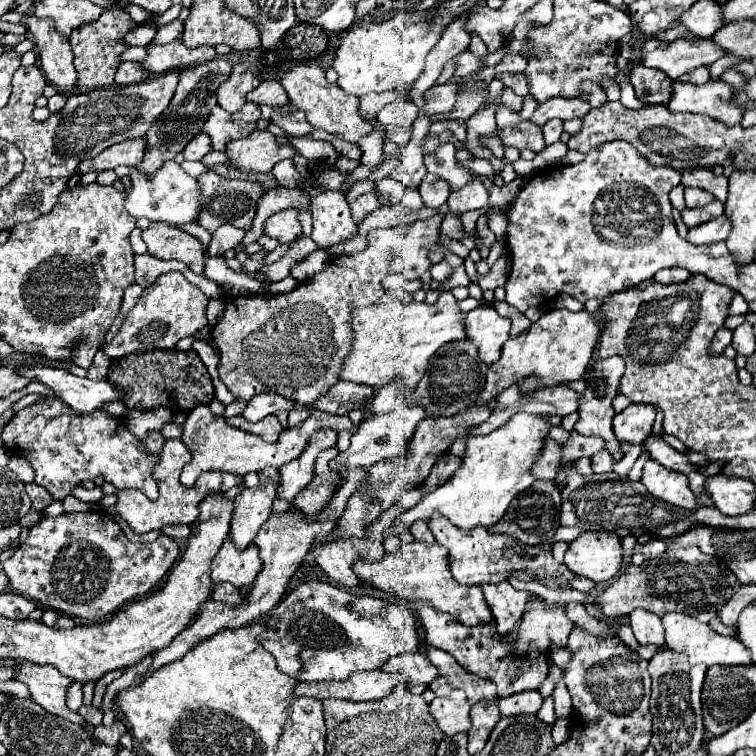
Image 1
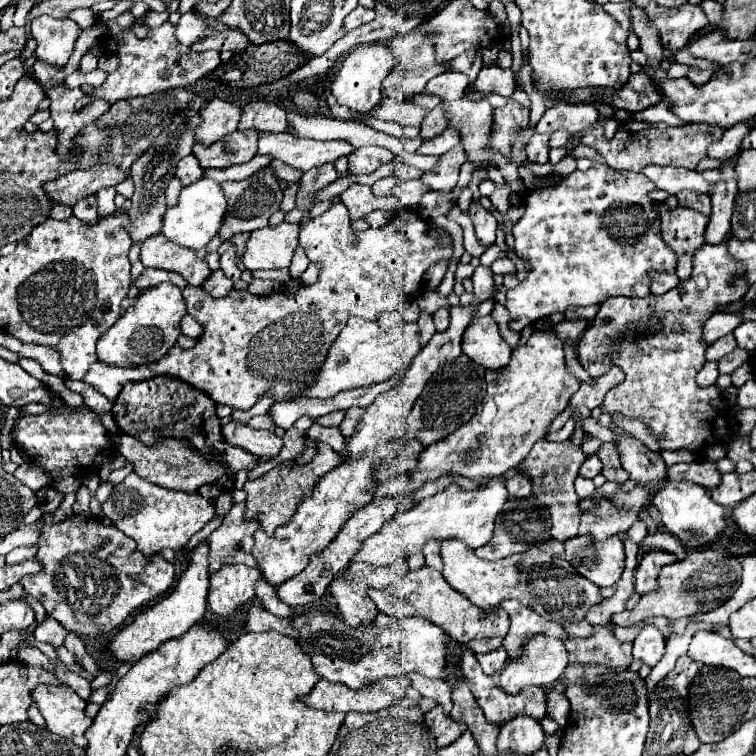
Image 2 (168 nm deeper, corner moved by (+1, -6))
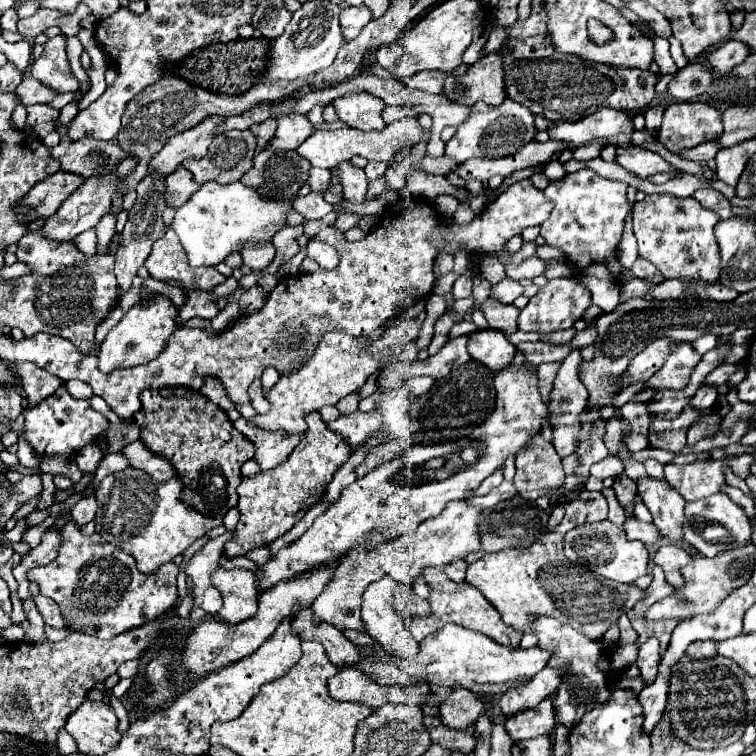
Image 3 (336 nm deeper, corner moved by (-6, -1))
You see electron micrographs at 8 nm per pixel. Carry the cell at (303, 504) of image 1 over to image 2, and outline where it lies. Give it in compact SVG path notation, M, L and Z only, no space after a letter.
M320 444L320 450L316 452L316 458L304 466L292 466L292 462L288 464L280 464L276 468L272 468L268 474L264 474L262 478L256 480L248 480L244 484L246 490L246 518L256 518L260 520L262 528L266 530L266 534L272 534L278 526L285 524L296 512L296 506L302 502L302 496L308 496L312 492L312 488L316 486L316 482L330 470L334 470L338 464L342 462L342 456L336 454L330 446Z

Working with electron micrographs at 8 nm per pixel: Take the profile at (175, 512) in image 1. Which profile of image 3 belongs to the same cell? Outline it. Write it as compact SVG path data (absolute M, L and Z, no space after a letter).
M131 467L107 475L95 491L95 531L103 537L105 543L119 545L119 549L133 555L141 573L155 573L161 565L181 555L195 539L221 525L221 519L211 519L183 505L183 501L179 499L179 493L183 491L181 487L183 483L177 477L159 483L151 475Z

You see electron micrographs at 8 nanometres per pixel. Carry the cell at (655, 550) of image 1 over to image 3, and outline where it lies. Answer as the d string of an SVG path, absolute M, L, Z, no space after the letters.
M663 545L663 547L657 551L657 555L653 557L653 561L655 561L655 565L663 567L667 581L669 581L675 589L683 587L681 567L685 567L685 565L691 561L691 555L689 555L683 547L679 547L679 545Z

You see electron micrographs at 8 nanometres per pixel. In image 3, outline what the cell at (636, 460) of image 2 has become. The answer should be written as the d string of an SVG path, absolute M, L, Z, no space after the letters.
M653 477L641 479L637 487L639 487L639 497L653 515L653 523L659 529L659 535L673 543L683 541L685 501L677 493L677 489Z

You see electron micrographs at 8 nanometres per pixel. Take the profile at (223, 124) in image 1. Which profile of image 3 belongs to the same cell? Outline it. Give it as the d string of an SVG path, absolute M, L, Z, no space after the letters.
M231 131L217 135L209 145L209 155L199 161L185 161L185 169L193 173L193 179L203 185L207 181L219 181L221 185L239 181L253 165L255 137L251 131Z

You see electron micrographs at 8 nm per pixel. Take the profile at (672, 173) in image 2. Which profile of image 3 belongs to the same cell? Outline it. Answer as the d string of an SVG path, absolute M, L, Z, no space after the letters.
M617 149L617 155L615 155L615 161L639 175L639 177L649 177L649 175L655 175L655 173L667 173L667 171L675 171L659 153L653 153L649 149Z

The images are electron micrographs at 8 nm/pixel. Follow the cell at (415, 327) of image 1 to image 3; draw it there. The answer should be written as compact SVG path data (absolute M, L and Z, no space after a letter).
M339 331L327 333L319 341L313 357L297 371L281 375L281 379L267 393L271 411L265 415L251 417L249 423L265 431L279 433L281 437L289 437L293 433L303 435L307 431L307 423L305 423L307 413L317 411L325 405L335 405L345 395L359 391L361 385L367 381L367 377L381 367L381 363L375 361L371 355L367 355L365 351L367 351L367 343L361 343L359 337L351 337Z

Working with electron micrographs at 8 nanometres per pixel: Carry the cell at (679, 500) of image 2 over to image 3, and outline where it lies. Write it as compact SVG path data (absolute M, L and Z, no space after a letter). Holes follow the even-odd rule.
M715 493L711 497L707 497L707 499L699 499L695 503L687 503L685 505L685 527L683 527L683 531L685 531L685 541L689 545L693 545L705 557L717 557L721 551L745 547L751 541L751 523L747 519L747 515L725 493ZM709 525L721 525L721 527L725 527L727 533L729 533L729 539L727 541L707 541L703 537L703 531Z

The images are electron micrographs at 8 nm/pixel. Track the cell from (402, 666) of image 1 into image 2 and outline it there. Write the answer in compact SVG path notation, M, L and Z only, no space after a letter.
M410 674L410 680L412 680L412 688L418 688L418 692L422 696L434 698L440 706L444 706L444 710L452 708L452 698L450 698L452 688L450 688L450 684L446 680L424 678L420 674Z

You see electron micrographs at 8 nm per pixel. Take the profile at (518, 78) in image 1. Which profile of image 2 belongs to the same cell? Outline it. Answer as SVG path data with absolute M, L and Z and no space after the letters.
M496 64L484 66L472 84L480 94L496 92L500 96L510 96L516 90L516 80L512 70L500 70Z

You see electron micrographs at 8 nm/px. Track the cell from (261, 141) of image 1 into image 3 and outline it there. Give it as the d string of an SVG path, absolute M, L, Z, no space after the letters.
M405 117L401 121L387 125L379 133L363 133L363 131L357 131L357 129L347 129L347 127L339 129L339 131L313 131L313 135L307 141L301 143L297 153L301 157L309 159L313 167L321 167L321 169L331 169L331 167L339 165L341 161L349 161L353 155L361 155L369 161L381 161L381 163L389 165L397 151L413 149L417 143L429 141L429 137L431 135L425 133L425 129L417 123L415 117Z

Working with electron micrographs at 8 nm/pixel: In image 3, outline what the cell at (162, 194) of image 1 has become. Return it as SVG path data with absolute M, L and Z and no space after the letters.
M209 181L207 185L201 185L193 197L175 211L171 229L177 233L191 267L215 267L231 253L241 253L245 243L271 243L275 233L287 225L287 215L293 209L295 199L297 195L265 197L255 187L249 187L241 181L231 185Z

